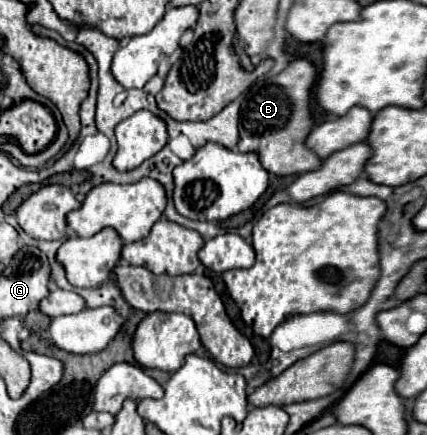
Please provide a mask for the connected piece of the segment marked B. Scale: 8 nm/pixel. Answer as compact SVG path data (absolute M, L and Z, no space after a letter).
M296 59L292 61L282 73L274 75L274 77L266 77L256 81L242 103L240 109L240 141L238 141L238 151L242 153L258 153L258 159L262 163L262 167L268 173L286 177L286 175L298 175L298 173L308 173L314 171L322 165L322 161L318 159L316 153L312 153L306 145L304 139L312 129L312 119L310 119L310 89L316 81L316 69L308 59Z

